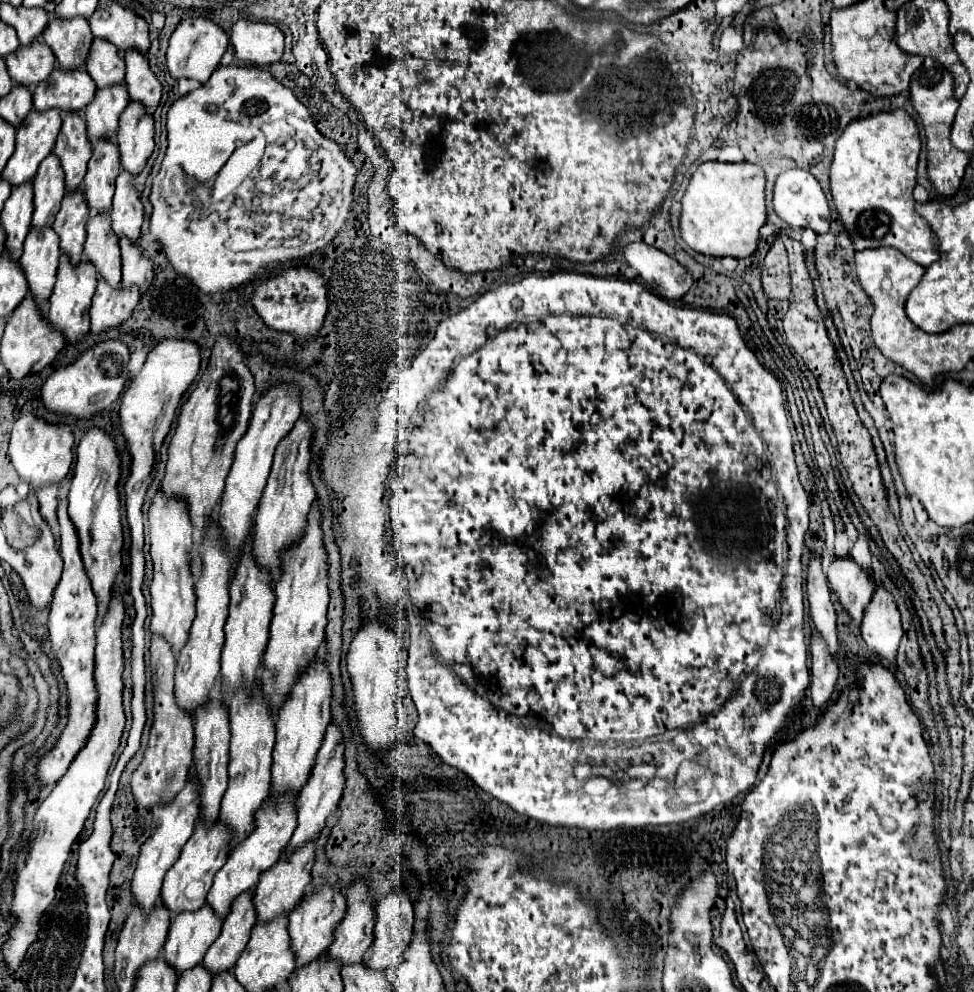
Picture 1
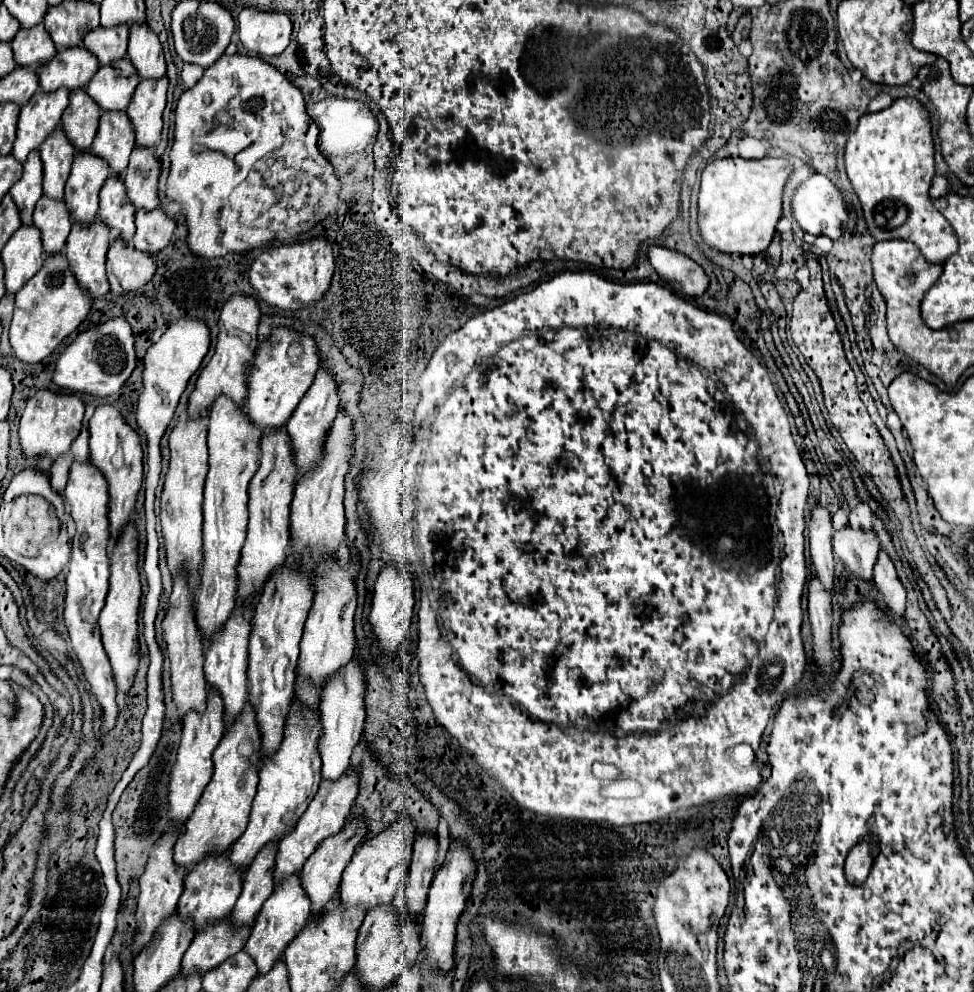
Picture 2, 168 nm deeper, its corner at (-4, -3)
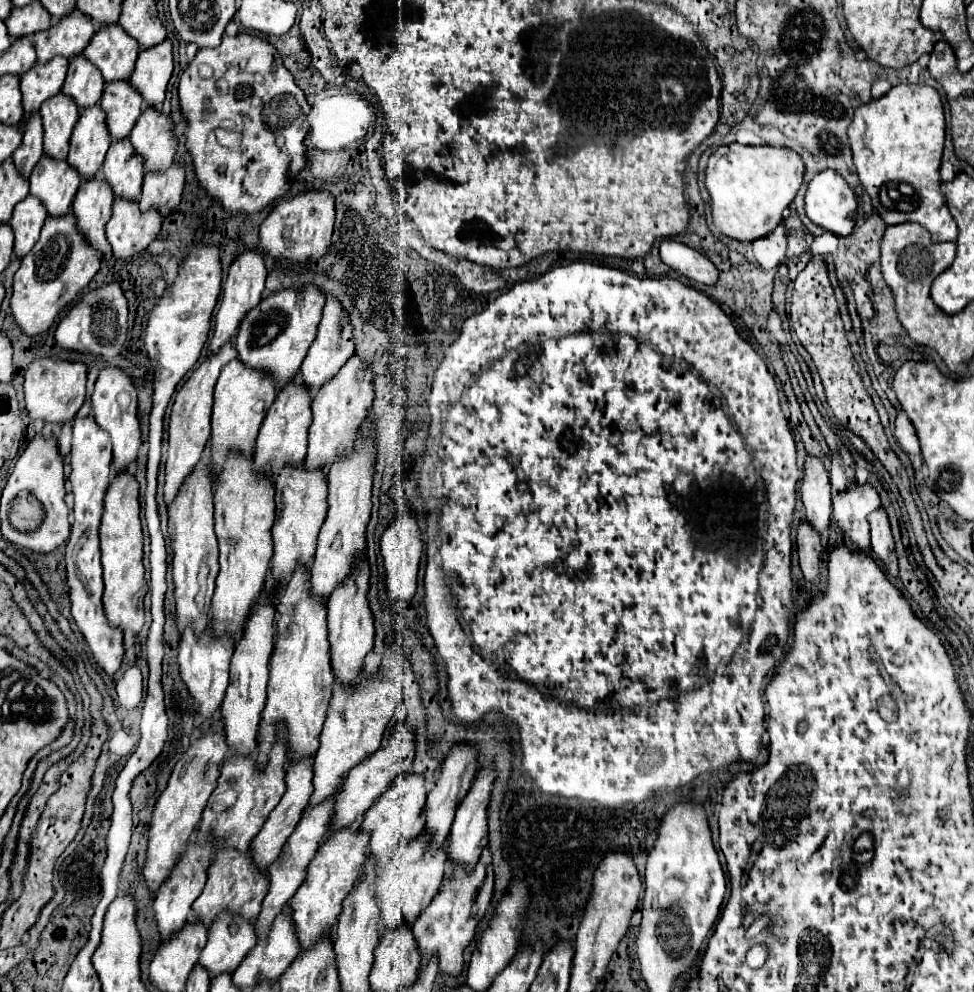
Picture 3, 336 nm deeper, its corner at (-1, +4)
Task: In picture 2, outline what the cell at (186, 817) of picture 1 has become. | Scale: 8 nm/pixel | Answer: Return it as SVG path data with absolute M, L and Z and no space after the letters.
M209 688L207 692L207 708L205 712L187 712L183 720L183 740L179 746L177 754L177 764L171 774L171 784L169 784L169 818L173 822L185 824L187 818L193 814L193 808L197 806L197 800L201 798L201 792L211 780L213 774L213 750L217 742L221 740L225 732L225 722L223 722L223 700L217 690Z

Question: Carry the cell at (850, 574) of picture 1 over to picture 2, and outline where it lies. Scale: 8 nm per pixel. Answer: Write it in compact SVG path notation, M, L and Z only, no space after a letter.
M845 526L835 532L833 550L835 558L841 560L855 576L871 578L879 552L879 538L873 530L865 532L861 528Z

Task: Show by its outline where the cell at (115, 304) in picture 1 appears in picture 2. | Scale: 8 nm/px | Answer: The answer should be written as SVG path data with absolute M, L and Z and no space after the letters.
M113 240L107 254L107 278L115 294L143 288L155 274L155 268L155 260L149 252L137 252L137 248Z

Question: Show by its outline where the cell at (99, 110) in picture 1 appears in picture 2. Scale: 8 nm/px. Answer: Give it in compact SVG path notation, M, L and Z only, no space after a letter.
M125 58L117 64L99 66L89 80L87 94L103 108L103 110L125 110L131 102L131 96L137 88L137 70Z

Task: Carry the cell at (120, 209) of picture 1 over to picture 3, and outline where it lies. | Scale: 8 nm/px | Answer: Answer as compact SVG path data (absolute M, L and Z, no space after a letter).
M144 109L130 133L134 153L144 159L144 173L164 173L174 161L176 141L170 121L156 109Z

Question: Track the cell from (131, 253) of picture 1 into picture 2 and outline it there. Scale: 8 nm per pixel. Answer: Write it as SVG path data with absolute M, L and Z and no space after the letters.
M161 206L153 212L137 212L135 224L137 224L137 232L133 236L135 248L153 254L169 244L175 230L175 220Z

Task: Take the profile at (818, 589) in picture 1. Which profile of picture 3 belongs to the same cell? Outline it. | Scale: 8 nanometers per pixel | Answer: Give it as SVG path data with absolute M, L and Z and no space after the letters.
M806 457L800 497L806 509L806 521L812 525L812 529L818 533L826 531L832 517L832 493L828 473L816 457Z

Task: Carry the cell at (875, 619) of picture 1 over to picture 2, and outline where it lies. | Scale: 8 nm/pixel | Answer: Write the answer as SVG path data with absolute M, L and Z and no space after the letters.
M879 550L879 554L877 554L877 566L873 568L873 580L875 580L877 588L879 588L883 604L891 612L903 614L905 612L905 588L899 582L895 564L887 556L885 550Z

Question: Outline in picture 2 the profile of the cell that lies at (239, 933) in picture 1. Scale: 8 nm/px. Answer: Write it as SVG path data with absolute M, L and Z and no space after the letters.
M273 840L269 848L261 848L261 852L255 856L253 864L245 872L243 892L231 912L231 918L237 926L251 926L261 910L261 904L269 898L275 888L273 864L277 856L277 844L279 840Z

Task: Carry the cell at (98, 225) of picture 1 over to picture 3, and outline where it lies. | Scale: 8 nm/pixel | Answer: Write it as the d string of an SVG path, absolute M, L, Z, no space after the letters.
M114 141L106 153L106 161L102 165L104 181L110 185L114 197L140 201L142 187L142 161L134 157L134 149L130 149L130 141Z

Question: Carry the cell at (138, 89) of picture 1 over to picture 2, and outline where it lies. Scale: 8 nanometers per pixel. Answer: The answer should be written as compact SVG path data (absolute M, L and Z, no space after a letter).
M133 24L133 28L129 28L127 56L141 78L157 80L167 70L159 36L147 24Z

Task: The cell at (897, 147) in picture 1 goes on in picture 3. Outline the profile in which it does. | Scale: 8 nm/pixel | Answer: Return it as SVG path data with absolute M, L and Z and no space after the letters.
M896 85L884 97L872 99L860 105L848 127L848 141L854 155L854 167L860 177L862 187L870 195L870 201L886 225L898 225L904 221L918 223L932 235L932 243L956 241L958 229L950 217L946 197L940 191L940 157L944 149L944 107L940 95L928 85Z

